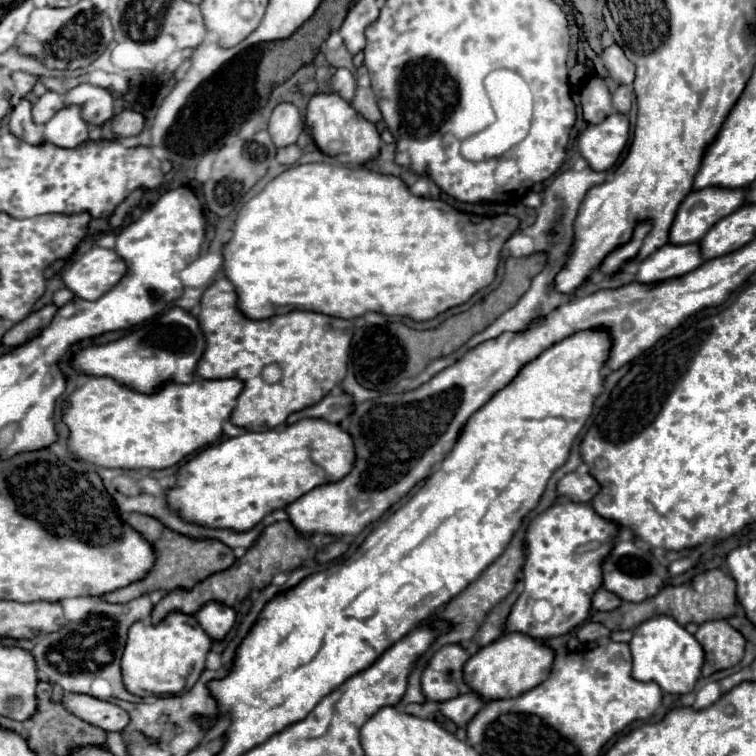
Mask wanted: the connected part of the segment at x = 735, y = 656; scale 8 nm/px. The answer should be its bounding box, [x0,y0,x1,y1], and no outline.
[696,619,746,677]

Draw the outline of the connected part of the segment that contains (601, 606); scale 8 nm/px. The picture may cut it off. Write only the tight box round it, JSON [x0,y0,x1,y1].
[592,589,622,611]

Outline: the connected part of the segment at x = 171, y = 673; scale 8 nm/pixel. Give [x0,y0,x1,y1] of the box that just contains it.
[122,611,212,697]

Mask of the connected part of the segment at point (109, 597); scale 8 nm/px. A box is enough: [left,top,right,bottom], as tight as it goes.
[100,513,234,603]

